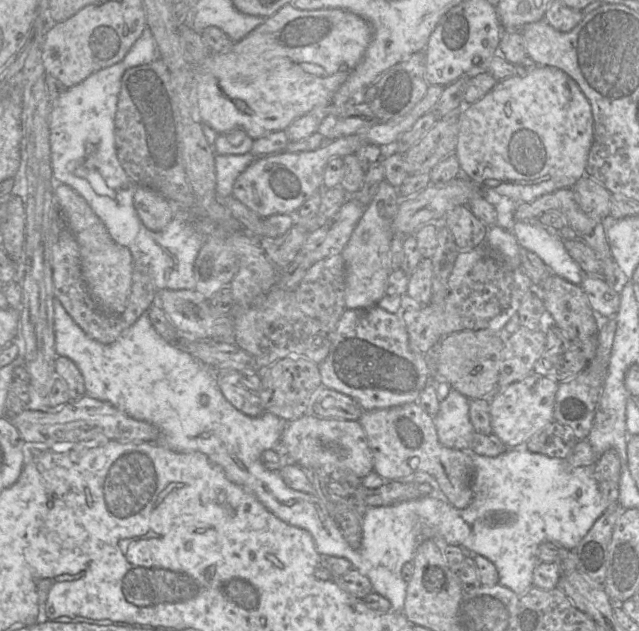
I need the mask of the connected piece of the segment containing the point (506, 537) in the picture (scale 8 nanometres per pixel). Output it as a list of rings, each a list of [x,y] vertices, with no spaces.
[[[526,446],[514,448],[516,455],[500,463],[476,461],[472,482],[473,498],[467,507],[458,509],[438,494],[388,506],[368,507],[362,521],[361,546],[356,550],[352,549],[340,534],[336,535],[339,541],[331,539],[331,550],[326,554],[338,555],[349,560],[354,568],[370,580],[373,592],[389,600],[391,612],[403,612],[408,582],[402,578],[401,569],[406,562],[412,561],[418,546],[428,539],[457,545],[486,557],[498,571],[499,584],[508,587],[519,596],[524,594],[533,586],[533,571],[540,562],[537,557],[539,545],[552,542],[574,550],[605,508],[592,466],[571,468],[566,458],[533,453]]]

